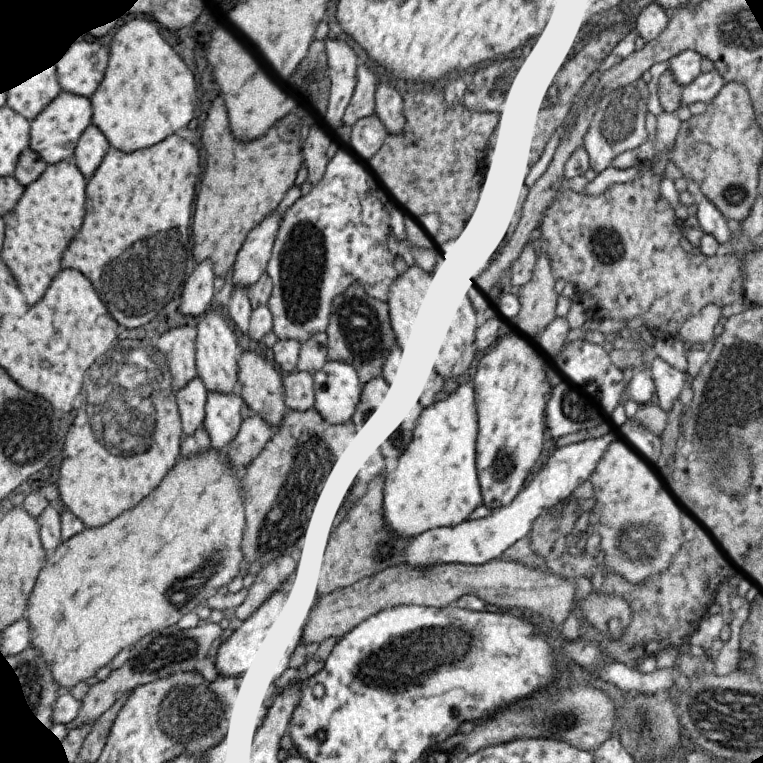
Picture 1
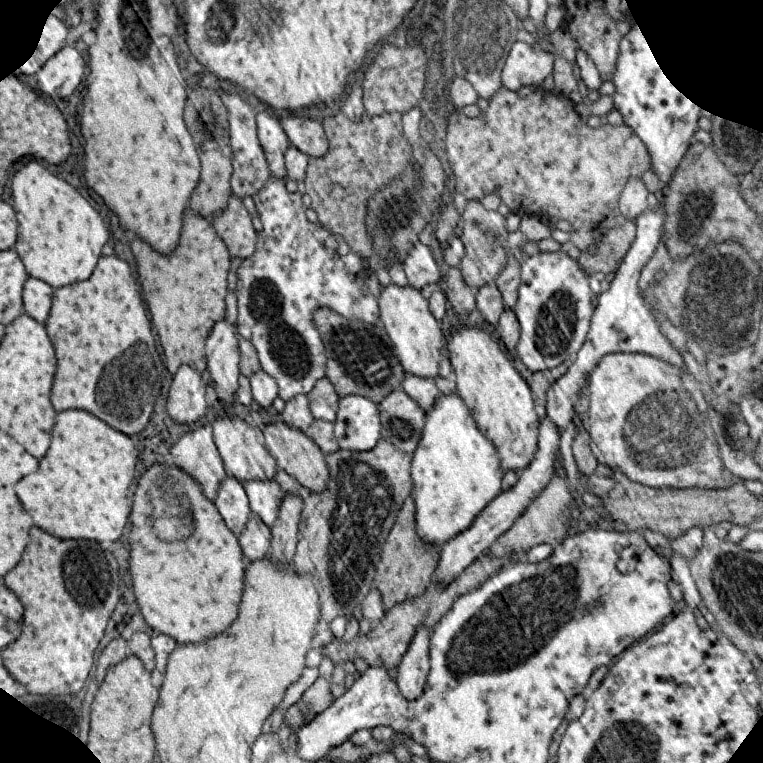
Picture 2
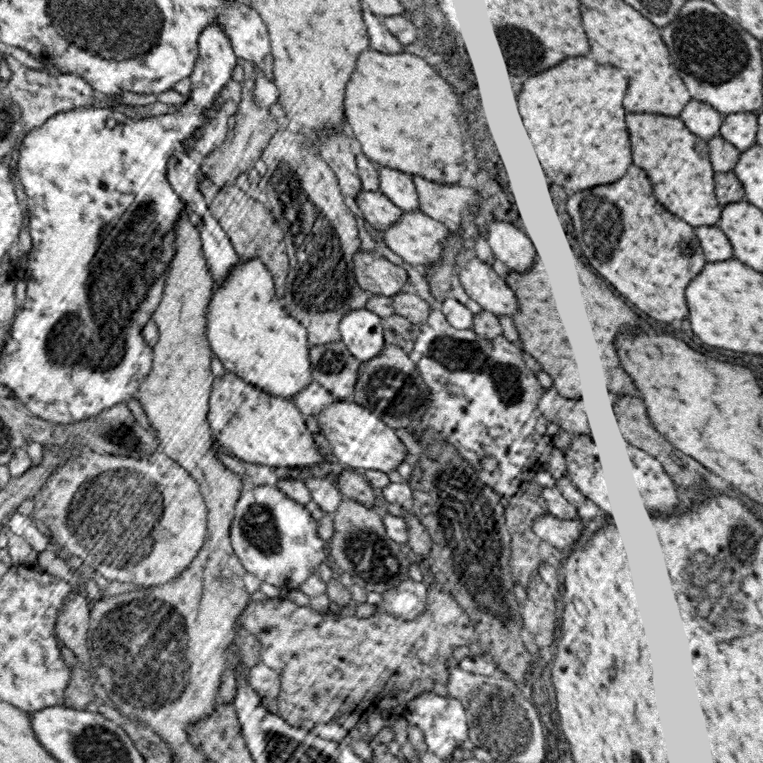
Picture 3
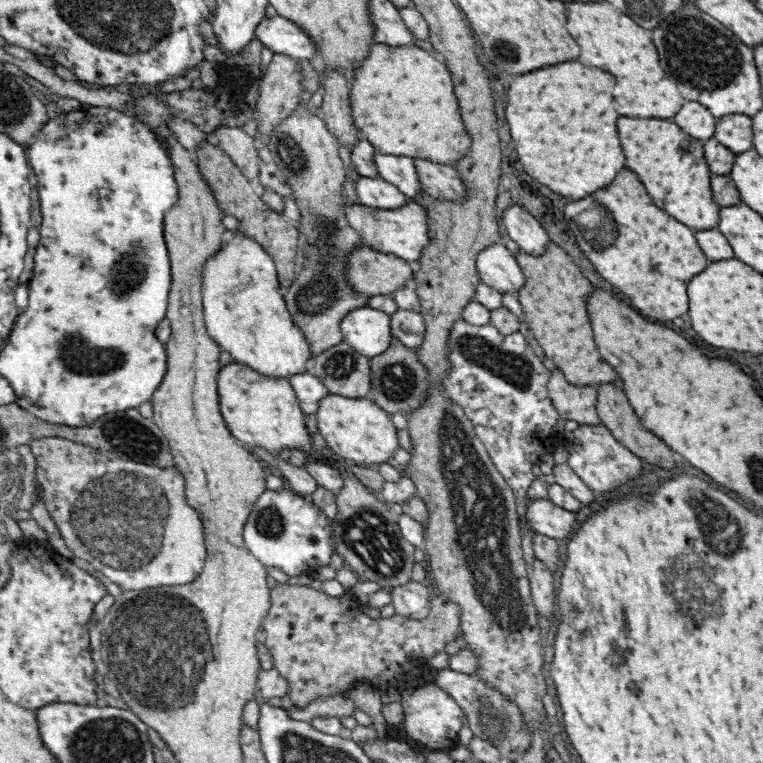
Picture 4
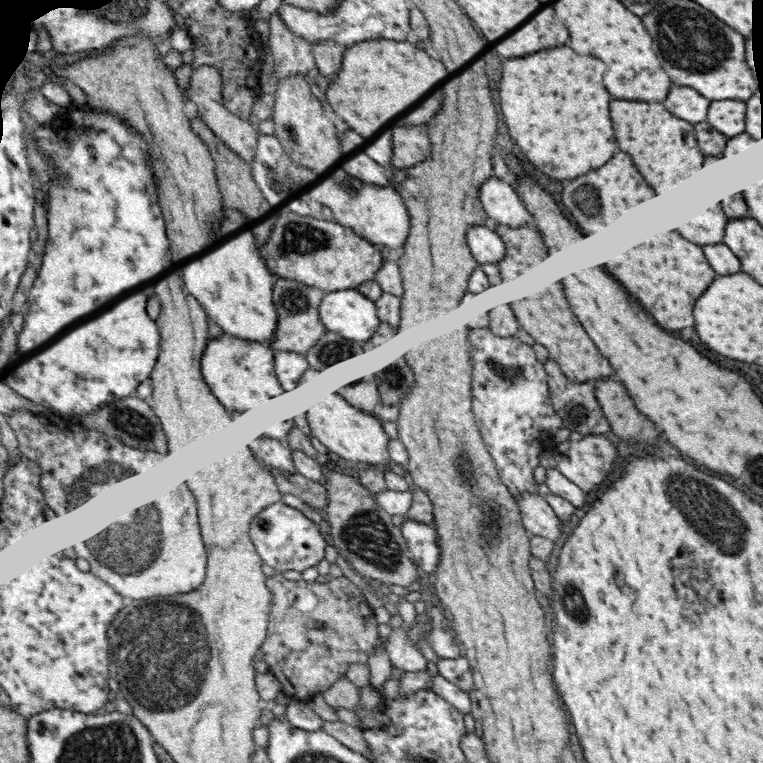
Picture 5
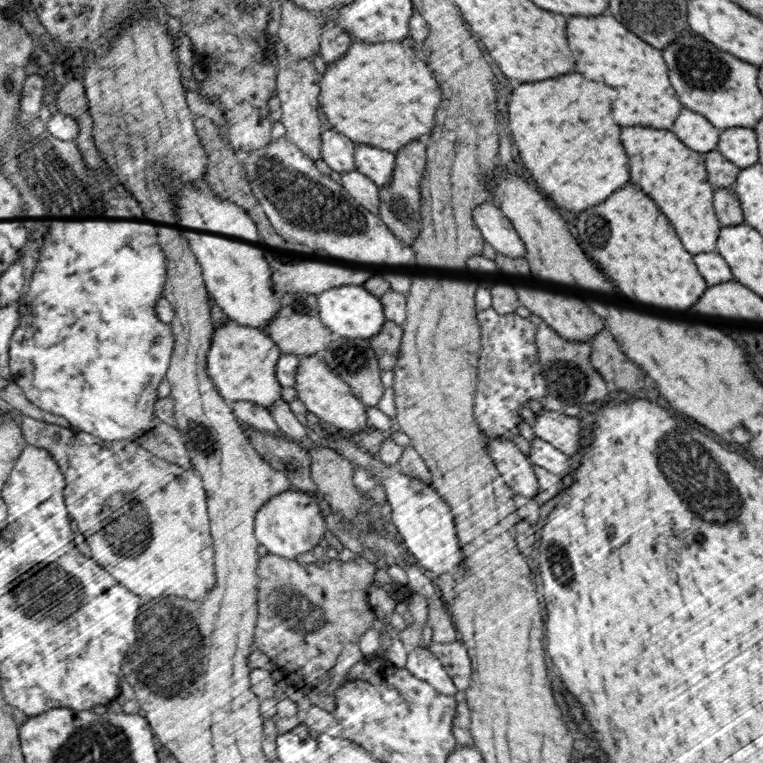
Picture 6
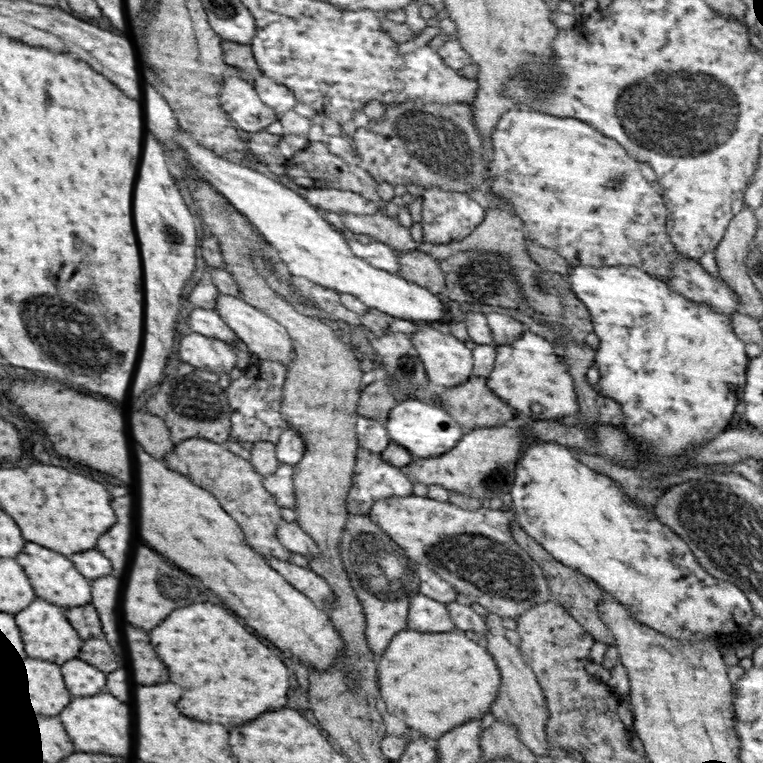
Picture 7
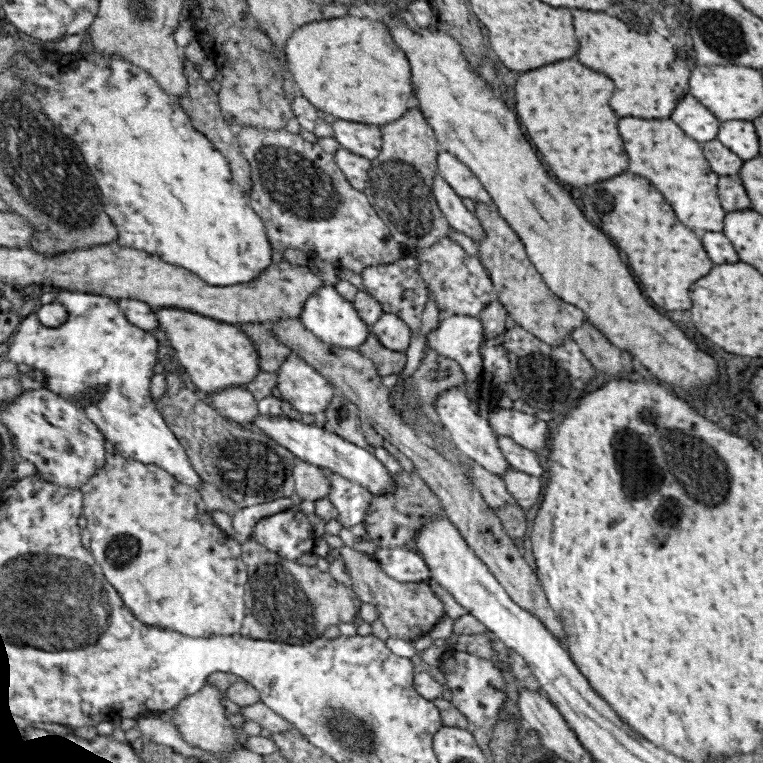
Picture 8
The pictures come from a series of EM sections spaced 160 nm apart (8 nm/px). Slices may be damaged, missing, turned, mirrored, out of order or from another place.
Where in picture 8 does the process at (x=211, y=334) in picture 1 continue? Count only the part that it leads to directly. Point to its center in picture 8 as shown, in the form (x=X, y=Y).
(x=308, y=203)

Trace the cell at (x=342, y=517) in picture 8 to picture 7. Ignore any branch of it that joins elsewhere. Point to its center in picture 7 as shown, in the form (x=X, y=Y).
(x=381, y=257)

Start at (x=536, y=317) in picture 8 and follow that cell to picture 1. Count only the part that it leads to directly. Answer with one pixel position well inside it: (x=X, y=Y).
(x=247, y=182)

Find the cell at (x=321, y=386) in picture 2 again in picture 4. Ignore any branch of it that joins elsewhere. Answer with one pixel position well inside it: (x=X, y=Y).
(x=407, y=327)

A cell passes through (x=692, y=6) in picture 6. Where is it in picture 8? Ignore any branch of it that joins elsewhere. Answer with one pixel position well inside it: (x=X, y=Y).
(x=722, y=32)

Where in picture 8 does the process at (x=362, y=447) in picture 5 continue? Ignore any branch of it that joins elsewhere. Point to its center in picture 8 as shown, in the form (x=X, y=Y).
(x=309, y=391)

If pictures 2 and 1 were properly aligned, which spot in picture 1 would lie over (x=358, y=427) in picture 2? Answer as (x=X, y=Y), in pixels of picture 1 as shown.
(x=335, y=401)

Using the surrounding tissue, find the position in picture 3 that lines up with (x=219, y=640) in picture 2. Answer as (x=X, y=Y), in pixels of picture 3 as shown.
(x=345, y=81)

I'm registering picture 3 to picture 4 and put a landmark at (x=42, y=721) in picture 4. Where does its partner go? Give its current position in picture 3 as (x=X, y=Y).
(x=27, y=725)

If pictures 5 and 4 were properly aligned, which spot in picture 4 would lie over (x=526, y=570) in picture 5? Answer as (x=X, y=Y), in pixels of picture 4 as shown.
(x=520, y=558)

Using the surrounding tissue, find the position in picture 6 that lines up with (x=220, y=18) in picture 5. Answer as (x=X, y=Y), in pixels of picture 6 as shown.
(x=226, y=39)

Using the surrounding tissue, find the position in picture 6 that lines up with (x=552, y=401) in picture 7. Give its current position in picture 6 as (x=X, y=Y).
(x=212, y=323)

